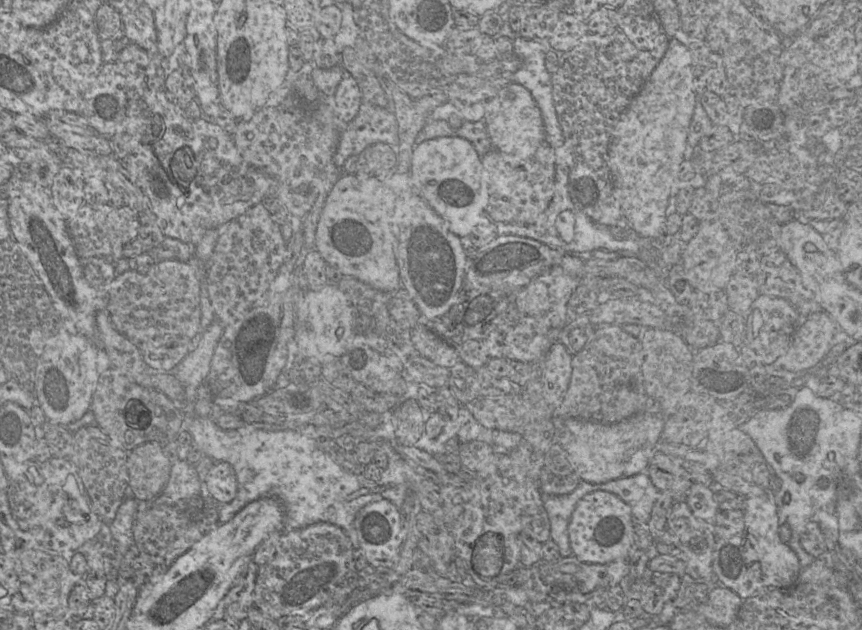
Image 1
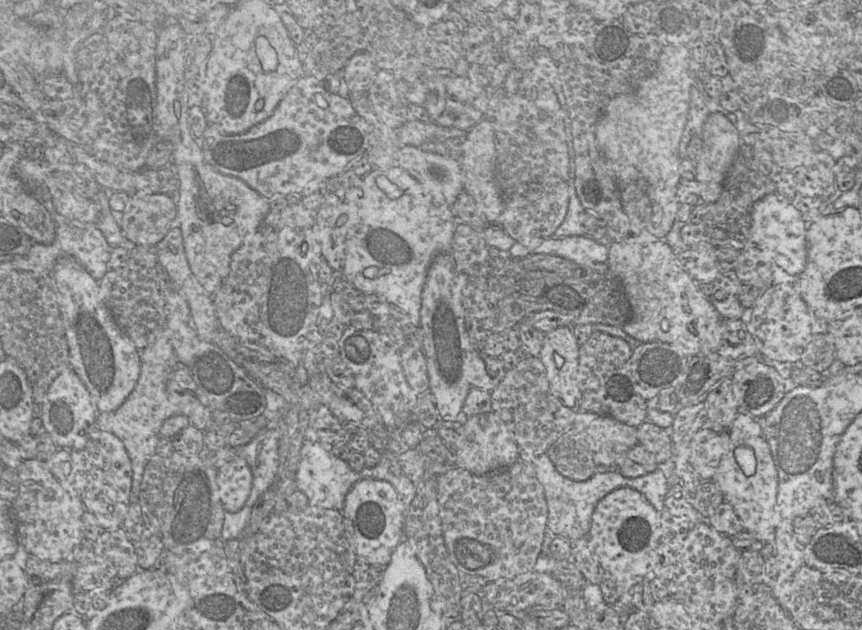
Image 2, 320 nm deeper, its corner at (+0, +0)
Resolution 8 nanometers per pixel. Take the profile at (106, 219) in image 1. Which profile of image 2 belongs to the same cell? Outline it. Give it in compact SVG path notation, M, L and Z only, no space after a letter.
M144 192L130 194L129 200L118 216L118 224L124 236L135 245L155 246L168 233L171 227L177 226L176 203L170 194Z

